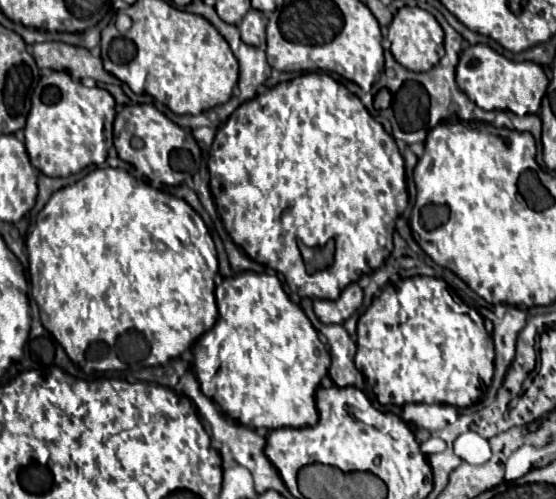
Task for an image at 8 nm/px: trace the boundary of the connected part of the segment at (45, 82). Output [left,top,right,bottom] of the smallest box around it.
[24,72,115,178]

